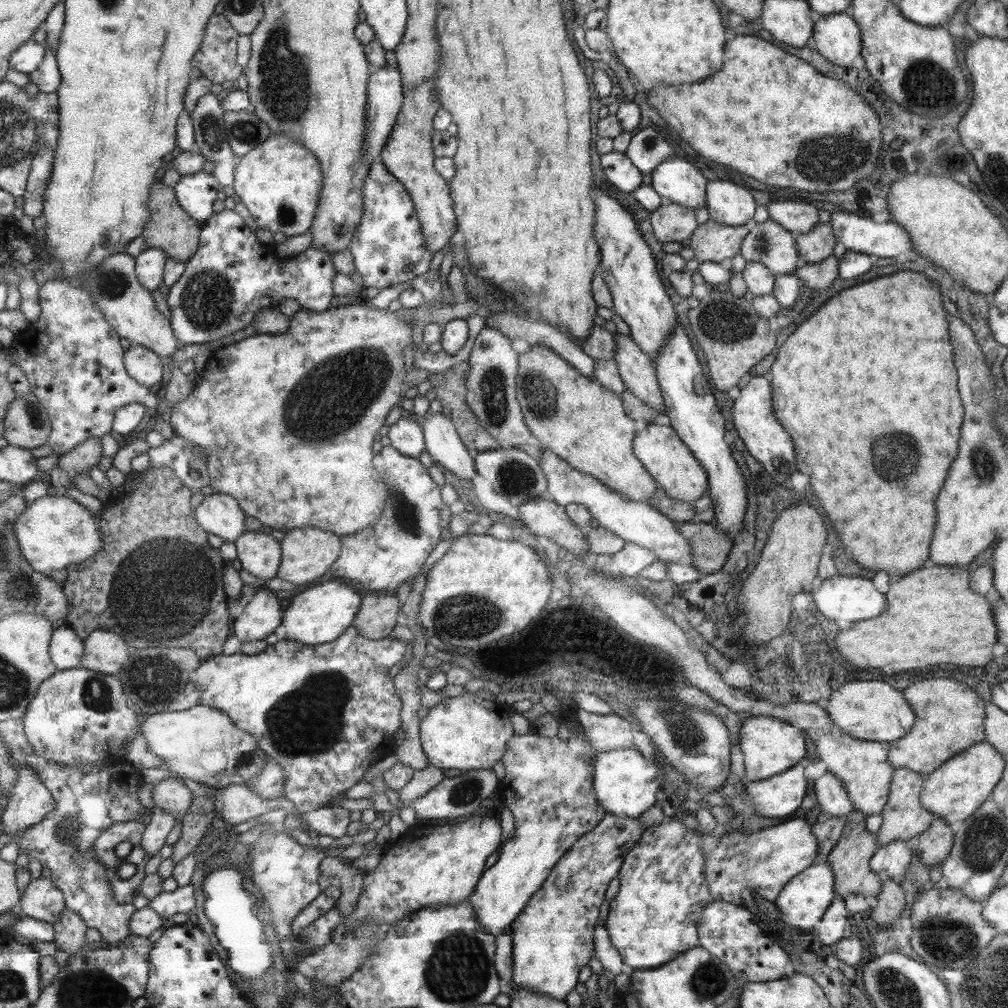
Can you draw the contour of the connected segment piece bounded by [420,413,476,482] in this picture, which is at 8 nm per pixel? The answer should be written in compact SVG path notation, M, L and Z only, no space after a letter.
M441 413L425 414L420 423L423 427L423 437L426 440L427 453L434 462L438 462L443 468L449 470L451 474L455 474L461 480L470 478L476 474L474 469L474 460L467 456L466 446L461 444L462 440L458 436L458 432L449 417L443 416Z

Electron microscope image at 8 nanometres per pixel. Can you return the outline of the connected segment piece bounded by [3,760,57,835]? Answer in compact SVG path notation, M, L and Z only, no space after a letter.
M17 760L18 778L11 790L8 810L3 815L3 834L15 835L35 827L57 808L57 801L40 775L31 766Z

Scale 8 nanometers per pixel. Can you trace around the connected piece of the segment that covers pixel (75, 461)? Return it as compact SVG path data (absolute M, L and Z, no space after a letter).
M91 438L75 446L75 450L60 457L58 462L71 476L74 476L90 471L101 457L103 457L101 438Z

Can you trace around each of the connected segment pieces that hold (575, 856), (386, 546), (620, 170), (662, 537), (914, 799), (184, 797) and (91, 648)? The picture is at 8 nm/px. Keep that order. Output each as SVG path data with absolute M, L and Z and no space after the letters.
M606 814L603 819L589 832L581 836L573 847L554 864L553 870L545 882L535 891L521 914L509 927L512 940L512 977L509 995L515 989L529 989L542 996L557 1000L565 998L565 994L577 984L577 974L586 966L593 954L591 934L597 925L597 912L603 902L603 892L609 880L618 875L627 852L642 838L645 828L636 819Z
M383 446L375 455L375 468L379 468L381 480L388 486L388 498L382 506L380 519L373 526L368 526L350 535L341 535L342 552L330 568L335 578L343 578L350 584L358 584L365 591L393 591L404 583L413 580L419 572L429 552L439 542L439 528L448 526L449 510L439 500L439 487L435 486L425 472L425 468L415 457L407 458L391 446Z
M613 150L600 154L599 162L605 178L621 192L633 192L641 184L642 174L623 152Z
M547 448L539 455L538 465L546 480L545 496L558 505L580 504L584 506L598 526L613 532L625 543L635 543L655 553L657 559L663 562L688 562L690 558L689 545L678 533L676 522L663 516L658 510L645 501L632 501L617 491L604 485L599 479L578 471L559 455L549 452Z
M908 768L894 769L890 783L889 800L887 800L887 804L880 814L882 822L878 830L874 831L878 839L878 846L885 846L885 843L891 841L907 841L913 838L915 834L922 833L930 827L935 817L931 812L927 812L922 804L919 804L919 795L922 792L924 778L923 774Z
M166 779L153 785L153 804L173 817L183 816L191 804L191 792L176 780Z
M95 630L84 640L83 667L95 672L115 674L129 658L127 642L107 630Z

